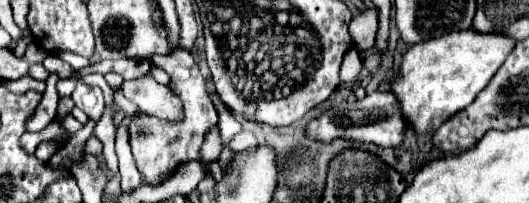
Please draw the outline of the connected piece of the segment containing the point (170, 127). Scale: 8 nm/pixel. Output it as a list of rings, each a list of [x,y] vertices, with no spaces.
[[[172,51],[170,55],[153,55],[148,59],[151,64],[166,67],[166,73],[170,75],[170,89],[174,95],[180,97],[184,105],[184,119],[182,121],[164,121],[158,117],[152,117],[144,111],[134,115],[128,125],[130,133],[130,147],[136,161],[136,167],[142,175],[142,181],[148,185],[162,185],[170,179],[176,167],[196,161],[200,145],[204,141],[204,135],[210,127],[218,123],[218,115],[214,111],[214,105],[206,93],[204,77],[200,73],[200,67],[192,59],[188,51]]]

